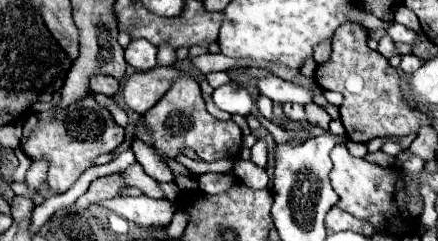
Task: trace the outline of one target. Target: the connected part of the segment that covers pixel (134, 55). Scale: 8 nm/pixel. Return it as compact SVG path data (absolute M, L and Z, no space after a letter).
M134 39L126 47L124 59L136 71L148 71L156 67L156 55L158 55L158 49L152 43L148 43L146 39Z

